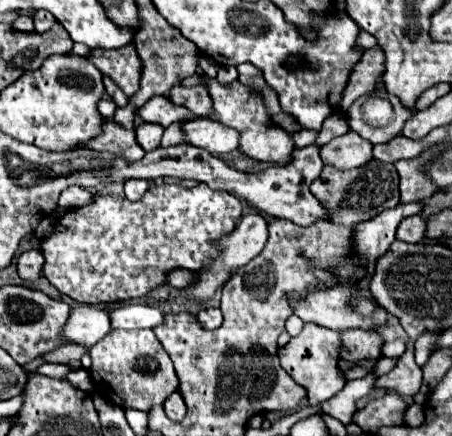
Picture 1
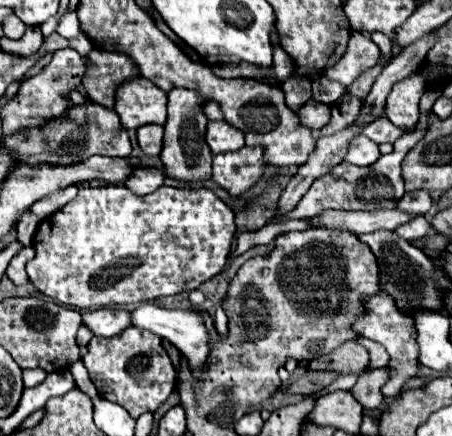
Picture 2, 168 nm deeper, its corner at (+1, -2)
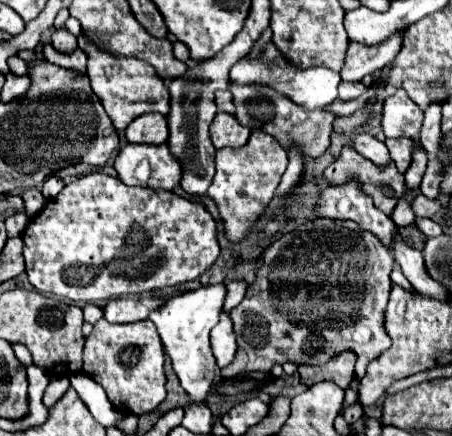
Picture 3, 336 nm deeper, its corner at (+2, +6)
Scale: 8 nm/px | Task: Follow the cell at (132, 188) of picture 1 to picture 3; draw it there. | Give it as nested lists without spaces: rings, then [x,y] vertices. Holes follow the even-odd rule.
[[[126,144],[118,152],[114,168],[118,172],[118,178],[124,184],[144,186],[144,188],[152,188],[152,190],[174,190],[180,184],[180,178],[182,178],[182,166],[172,156],[168,144],[158,144],[158,146],[152,146],[152,144]]]

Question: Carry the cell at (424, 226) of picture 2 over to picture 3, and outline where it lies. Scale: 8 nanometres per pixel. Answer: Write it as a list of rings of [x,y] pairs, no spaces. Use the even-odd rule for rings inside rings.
[[[406,190],[406,194],[398,200],[394,214],[392,214],[392,220],[396,226],[410,226],[414,222],[416,216],[414,216],[412,208],[408,208],[408,204],[412,202],[412,196],[418,196],[418,190]]]

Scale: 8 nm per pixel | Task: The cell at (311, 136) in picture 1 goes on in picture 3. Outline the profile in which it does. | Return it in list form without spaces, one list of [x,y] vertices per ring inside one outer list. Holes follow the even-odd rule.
[[[340,82],[340,98],[358,98],[366,86],[362,82]]]

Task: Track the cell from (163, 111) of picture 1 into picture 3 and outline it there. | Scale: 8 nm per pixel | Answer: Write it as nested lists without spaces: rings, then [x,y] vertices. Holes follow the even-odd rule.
[[[84,34],[78,36],[78,46],[88,56],[86,74],[90,78],[92,90],[100,98],[100,102],[102,102],[104,110],[108,112],[108,116],[110,116],[116,130],[124,130],[134,118],[138,118],[138,116],[142,116],[146,112],[160,112],[164,116],[168,114],[168,108],[170,108],[168,88],[164,86],[162,78],[156,74],[156,70],[150,64],[146,64],[144,60],[136,60],[136,58],[112,56],[112,54],[100,50]]]

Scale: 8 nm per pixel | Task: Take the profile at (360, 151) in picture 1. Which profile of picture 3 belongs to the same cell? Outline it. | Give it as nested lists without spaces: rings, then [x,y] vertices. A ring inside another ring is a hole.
[[[358,134],[354,136],[354,142],[352,142],[354,150],[360,152],[364,158],[372,160],[376,166],[388,166],[390,164],[390,154],[388,154],[388,148],[384,142],[376,140],[374,136],[370,134]]]

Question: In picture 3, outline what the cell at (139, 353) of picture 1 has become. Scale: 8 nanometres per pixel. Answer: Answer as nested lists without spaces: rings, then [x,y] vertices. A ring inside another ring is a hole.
[[[98,320],[94,330],[86,338],[84,346],[84,372],[96,380],[116,410],[124,414],[146,414],[158,408],[166,398],[166,374],[164,374],[164,348],[156,326],[150,320],[132,324],[112,324]]]

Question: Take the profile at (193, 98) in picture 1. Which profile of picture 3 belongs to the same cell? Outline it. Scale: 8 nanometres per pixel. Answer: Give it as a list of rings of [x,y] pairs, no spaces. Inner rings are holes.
[[[216,90],[216,106],[218,106],[220,112],[234,114],[236,108],[232,104],[232,92],[230,90]]]

